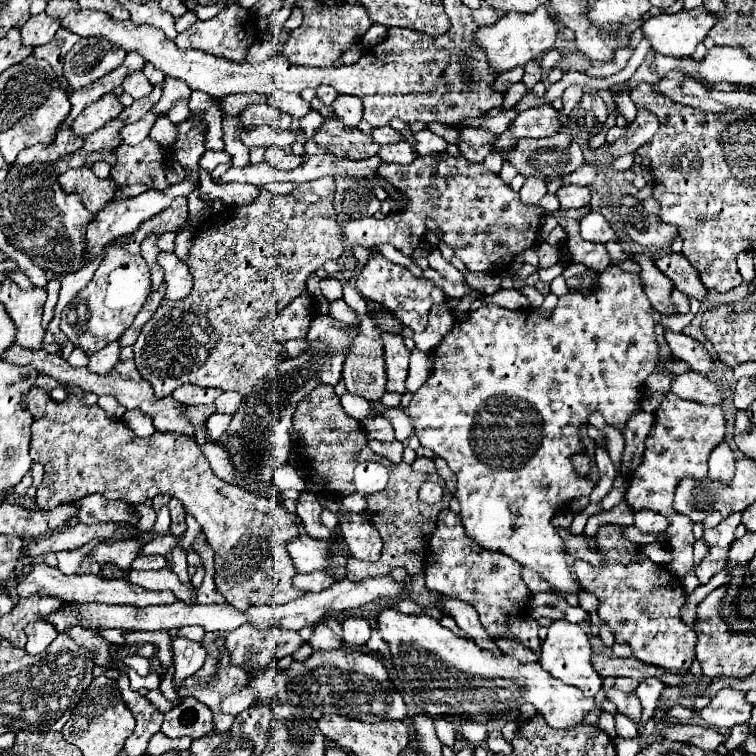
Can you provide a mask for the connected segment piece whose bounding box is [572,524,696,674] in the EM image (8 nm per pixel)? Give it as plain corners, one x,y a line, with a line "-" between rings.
602,524
596,534
596,544
600,552
604,552
604,566
576,560
572,569
582,589
600,600
598,616
602,622
614,628
616,642
628,642
634,656
644,664
662,666
674,674
686,674
696,656
696,632
680,620
680,608
686,602
682,580
672,576
666,566
644,556
638,544
622,536
622,526
618,524

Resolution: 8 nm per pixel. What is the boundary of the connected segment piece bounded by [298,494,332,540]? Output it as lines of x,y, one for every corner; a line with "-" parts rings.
304,494
298,502
298,516
304,524
304,530
312,538
326,540
332,536
332,532
326,526
322,526
320,514
322,514
322,506
320,506
316,494

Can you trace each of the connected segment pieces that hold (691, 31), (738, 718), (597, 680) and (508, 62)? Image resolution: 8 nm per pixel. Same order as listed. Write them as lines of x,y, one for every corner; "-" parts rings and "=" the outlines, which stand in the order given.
704,6
692,8
692,10
682,10
676,14
660,14
654,18
644,20
642,30
644,30
644,38
650,40
652,48
656,48
656,52
664,54
664,56
692,56
696,46
706,38
706,34
710,32
710,28
716,24
716,14
712,16
=
724,688
698,714
710,726
728,730
728,728
732,728
736,724
746,724
750,720
752,708
754,708
754,704
750,704
746,700
746,692
=
558,620
548,628
548,636
542,642
540,664
552,676
560,678
564,684
576,686
582,690
584,696
592,698
602,688
602,678
594,672
594,668
590,664
590,656
592,656
592,648
590,648
590,642
588,642
584,628
578,624
568,624
564,620
=
540,6
530,14
520,14
520,12
504,14
494,26
478,28
474,40
486,50
490,68
494,68
494,72
500,74
504,70
524,66
528,60
540,58
546,50
552,48
556,36
558,36
558,24
554,22
554,18
546,10
546,6

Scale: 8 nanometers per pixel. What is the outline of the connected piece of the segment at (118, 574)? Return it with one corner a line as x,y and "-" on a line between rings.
104,564
102,572
100,572
100,576
106,578
106,580
122,580
122,578
128,580
128,574
130,574
130,568
128,570
120,570
116,564

